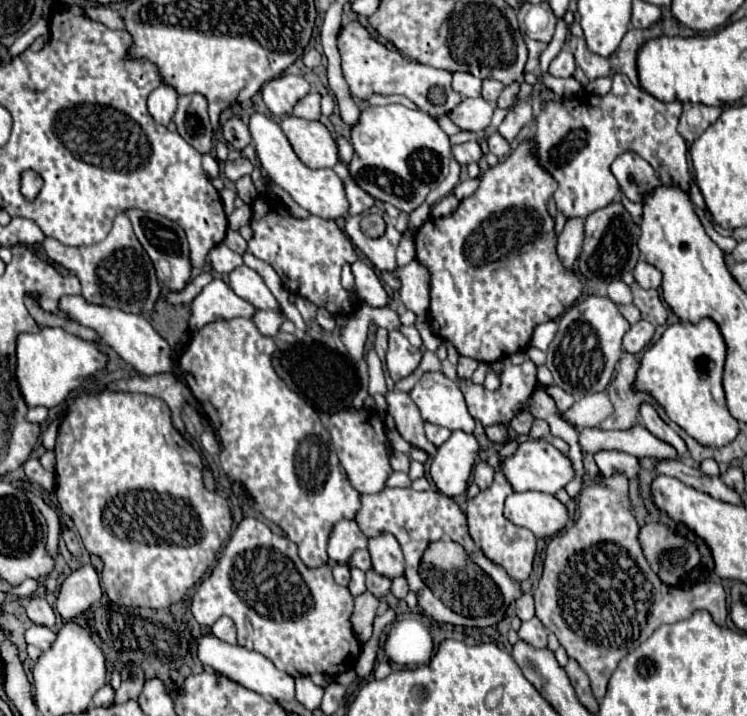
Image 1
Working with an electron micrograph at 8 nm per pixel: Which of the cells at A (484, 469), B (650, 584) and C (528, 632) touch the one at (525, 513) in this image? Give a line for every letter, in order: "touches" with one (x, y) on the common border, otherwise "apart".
A: apart
B: touches (560, 531)
C: apart

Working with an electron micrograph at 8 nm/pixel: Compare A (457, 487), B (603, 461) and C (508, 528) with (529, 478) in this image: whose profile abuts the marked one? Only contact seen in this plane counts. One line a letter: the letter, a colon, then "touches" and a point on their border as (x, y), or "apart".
A: apart
B: apart
C: touches (507, 479)

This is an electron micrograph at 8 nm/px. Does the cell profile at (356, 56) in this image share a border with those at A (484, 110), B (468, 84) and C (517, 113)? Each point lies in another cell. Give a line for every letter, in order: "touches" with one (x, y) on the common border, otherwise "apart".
A: touches (454, 107)
B: touches (453, 88)
C: apart

